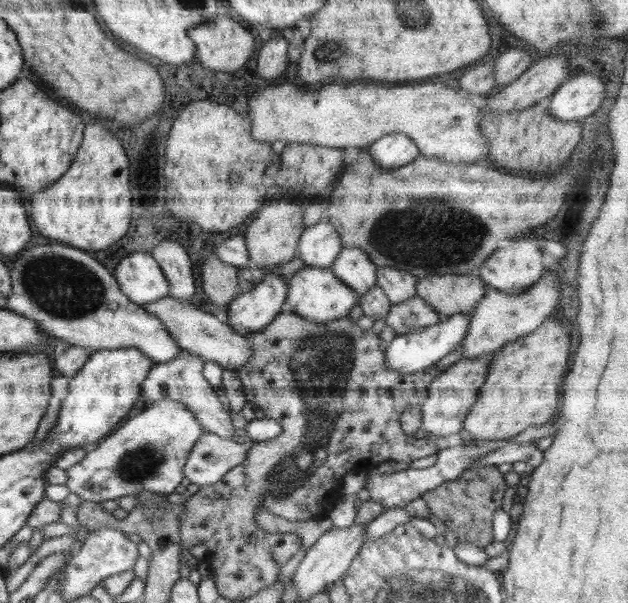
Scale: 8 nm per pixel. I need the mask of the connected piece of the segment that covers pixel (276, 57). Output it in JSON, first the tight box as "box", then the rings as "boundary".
{"box":[257,37,289,83],"boundary":[[[275,37],[269,39],[269,41],[265,41],[264,45],[259,49],[257,62],[257,73],[259,73],[259,77],[263,77],[267,81],[277,79],[273,83],[279,82],[289,63],[288,39]]]}

